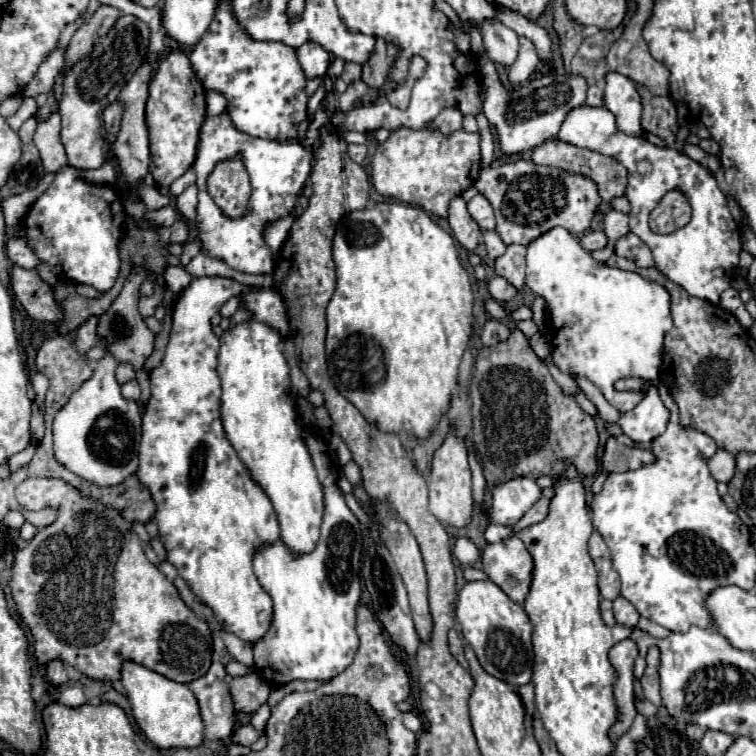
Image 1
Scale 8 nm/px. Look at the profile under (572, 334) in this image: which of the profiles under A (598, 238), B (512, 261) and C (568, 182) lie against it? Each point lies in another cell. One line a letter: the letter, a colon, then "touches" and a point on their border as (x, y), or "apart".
A: touches (582, 246)
B: touches (525, 266)
C: touches (551, 229)

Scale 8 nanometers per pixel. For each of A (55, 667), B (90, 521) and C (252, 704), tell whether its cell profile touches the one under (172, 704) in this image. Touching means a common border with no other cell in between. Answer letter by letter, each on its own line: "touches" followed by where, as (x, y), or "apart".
A: apart
B: touches (152, 671)
C: apart

